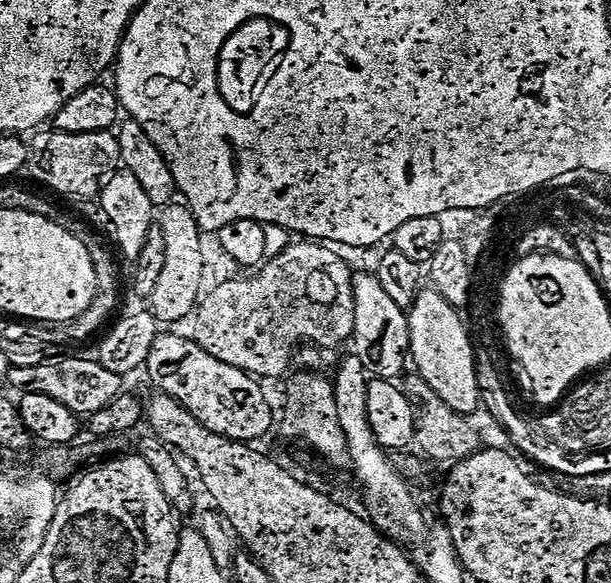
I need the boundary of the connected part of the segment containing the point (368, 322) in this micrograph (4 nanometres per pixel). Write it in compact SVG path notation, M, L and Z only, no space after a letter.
M356 270L352 281L353 297L355 303L355 329L351 340L354 356L358 357L365 367L368 376L376 379L393 381L400 378L407 367L409 357L410 329L409 318L406 310L403 310L397 303L392 301L389 294L383 290L380 279L374 272Z

